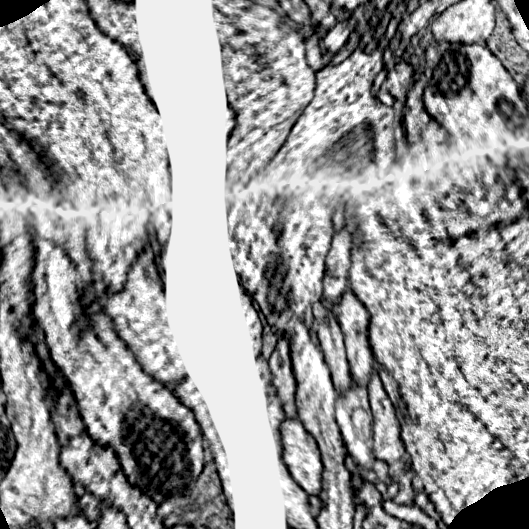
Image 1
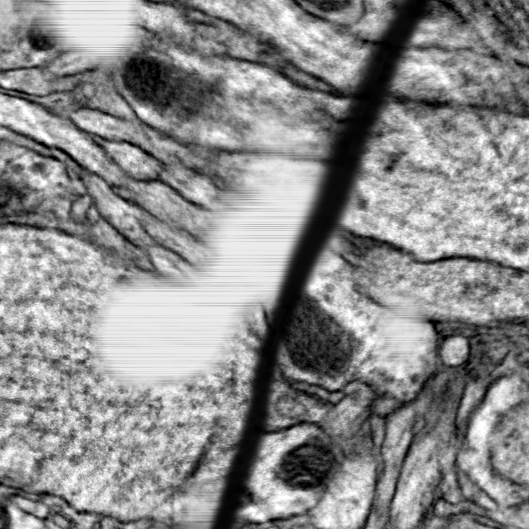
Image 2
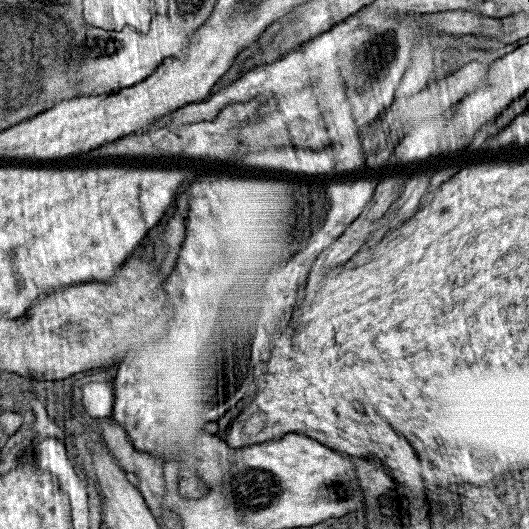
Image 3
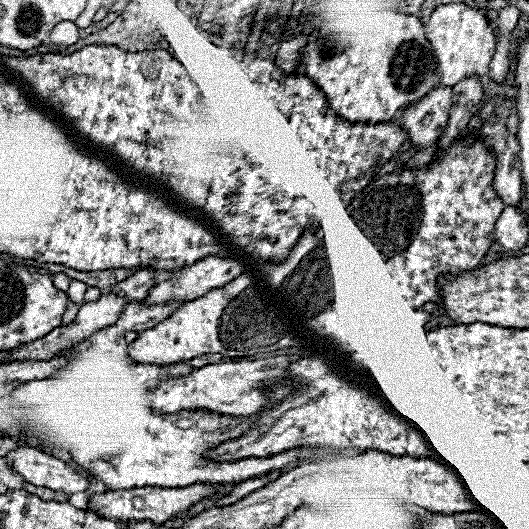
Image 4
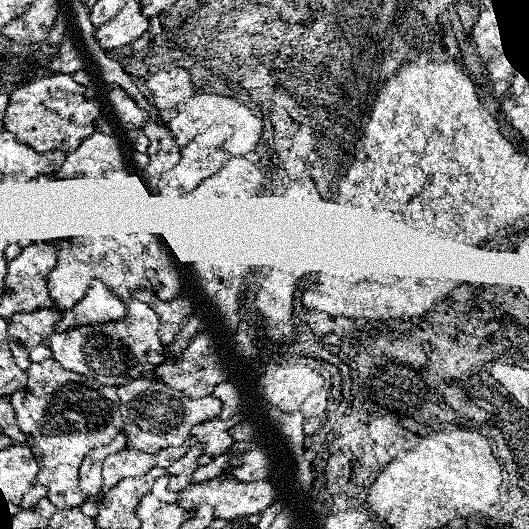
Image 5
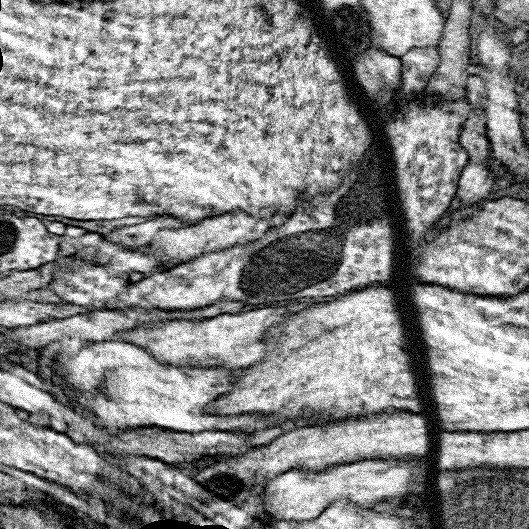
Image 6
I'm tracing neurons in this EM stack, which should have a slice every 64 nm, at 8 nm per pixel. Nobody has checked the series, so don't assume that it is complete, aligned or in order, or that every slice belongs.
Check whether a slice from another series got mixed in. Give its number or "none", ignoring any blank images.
5

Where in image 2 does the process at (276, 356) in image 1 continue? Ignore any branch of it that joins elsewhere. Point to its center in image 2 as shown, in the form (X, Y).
(199, 190)

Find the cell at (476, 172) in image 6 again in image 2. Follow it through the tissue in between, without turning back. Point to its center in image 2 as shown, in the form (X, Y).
(454, 349)

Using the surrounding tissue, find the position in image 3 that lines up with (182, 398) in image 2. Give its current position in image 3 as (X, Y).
(381, 351)

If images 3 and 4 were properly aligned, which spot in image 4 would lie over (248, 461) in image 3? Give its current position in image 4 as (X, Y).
(404, 103)

